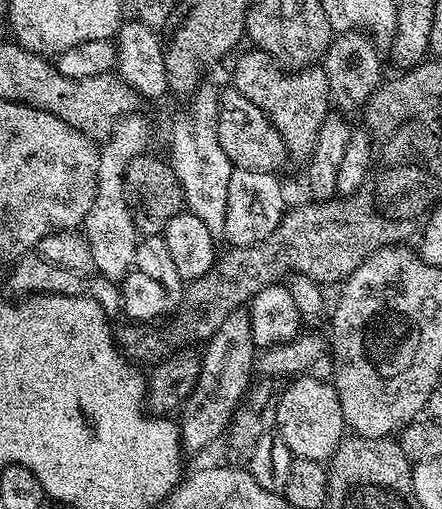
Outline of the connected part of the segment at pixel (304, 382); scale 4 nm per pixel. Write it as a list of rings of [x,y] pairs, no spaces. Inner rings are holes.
[[[302,374],[290,379],[279,398],[275,430],[283,442],[287,442],[294,457],[328,461],[347,435],[343,406],[339,406],[339,394],[333,389],[332,383],[328,379],[316,380],[313,374]]]

